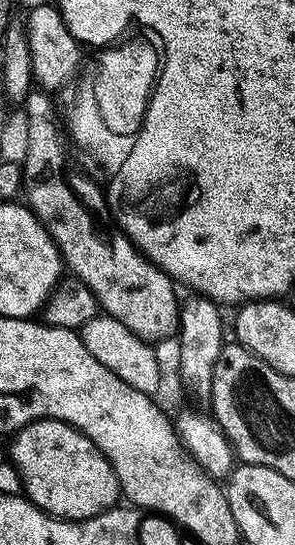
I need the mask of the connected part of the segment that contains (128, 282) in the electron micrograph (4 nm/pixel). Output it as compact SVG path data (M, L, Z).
M43 178L31 185L28 198L62 252L65 266L69 270L71 267L74 270L71 272L94 290L101 310L113 319L121 320L130 331L137 332L147 341L162 339L165 335L173 336L178 327L180 310L180 295L174 292L175 280L139 251L129 235L101 231L94 224L96 219L93 214L82 215L78 206L83 200L80 198L74 203L76 199L70 199L74 187L66 191L69 186L70 183L66 182L63 187L54 187L54 183Z

